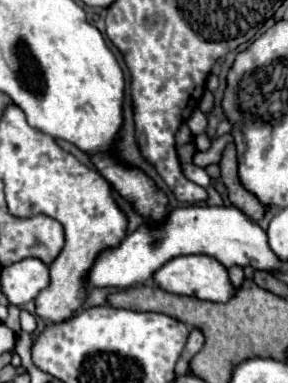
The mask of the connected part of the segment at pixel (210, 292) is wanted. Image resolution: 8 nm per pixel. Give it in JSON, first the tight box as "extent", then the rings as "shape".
{"extent":[153,255,233,303],"shape":[[[183,255],[183,257],[175,257],[175,259],[167,261],[159,271],[155,271],[153,281],[163,291],[169,291],[169,293],[175,293],[175,295],[197,297],[197,299],[205,299],[205,301],[225,303],[233,295],[233,285],[229,281],[227,269],[217,259],[211,259],[209,255]]]}

